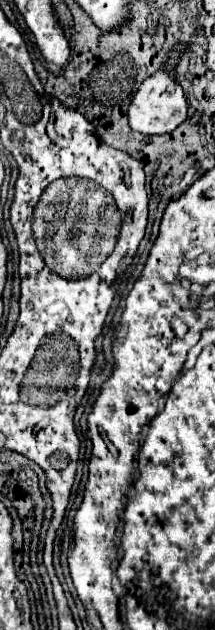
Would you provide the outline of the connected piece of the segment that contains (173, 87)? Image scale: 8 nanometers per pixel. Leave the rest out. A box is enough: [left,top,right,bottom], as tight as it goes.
[128,44,188,135]

